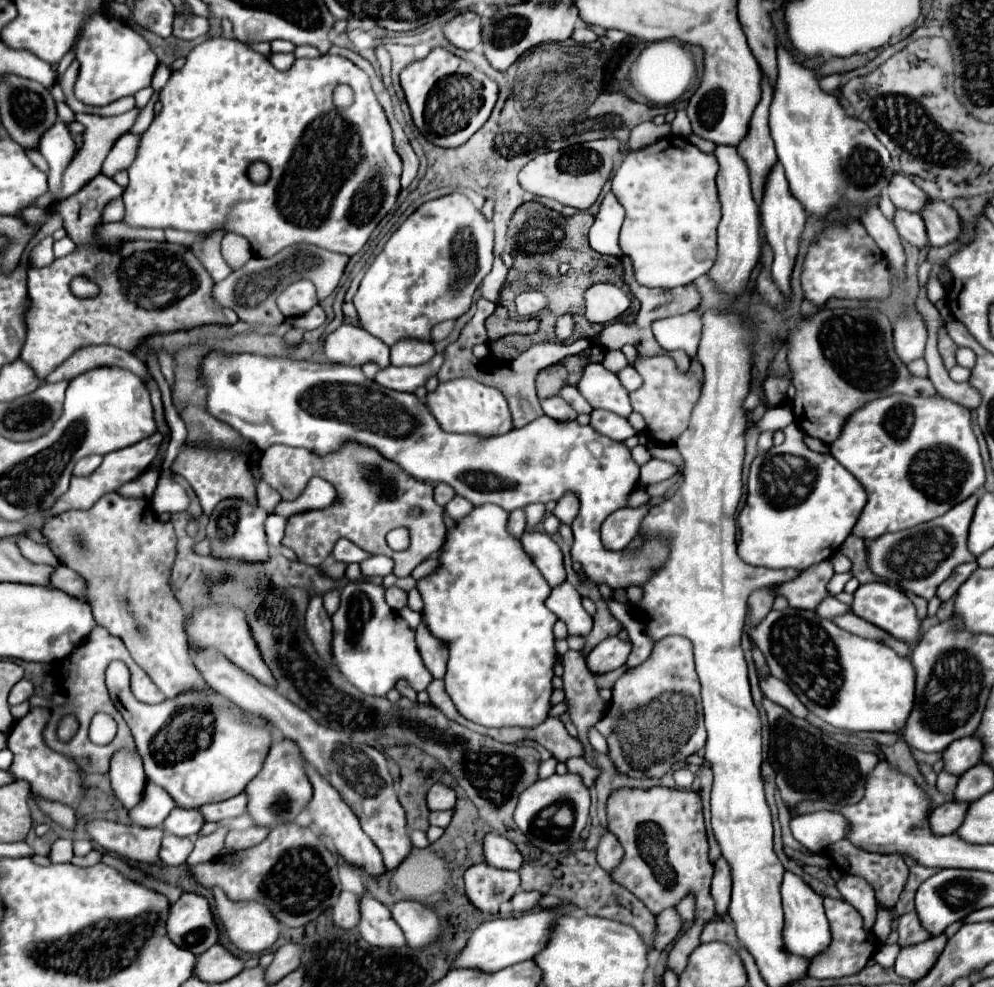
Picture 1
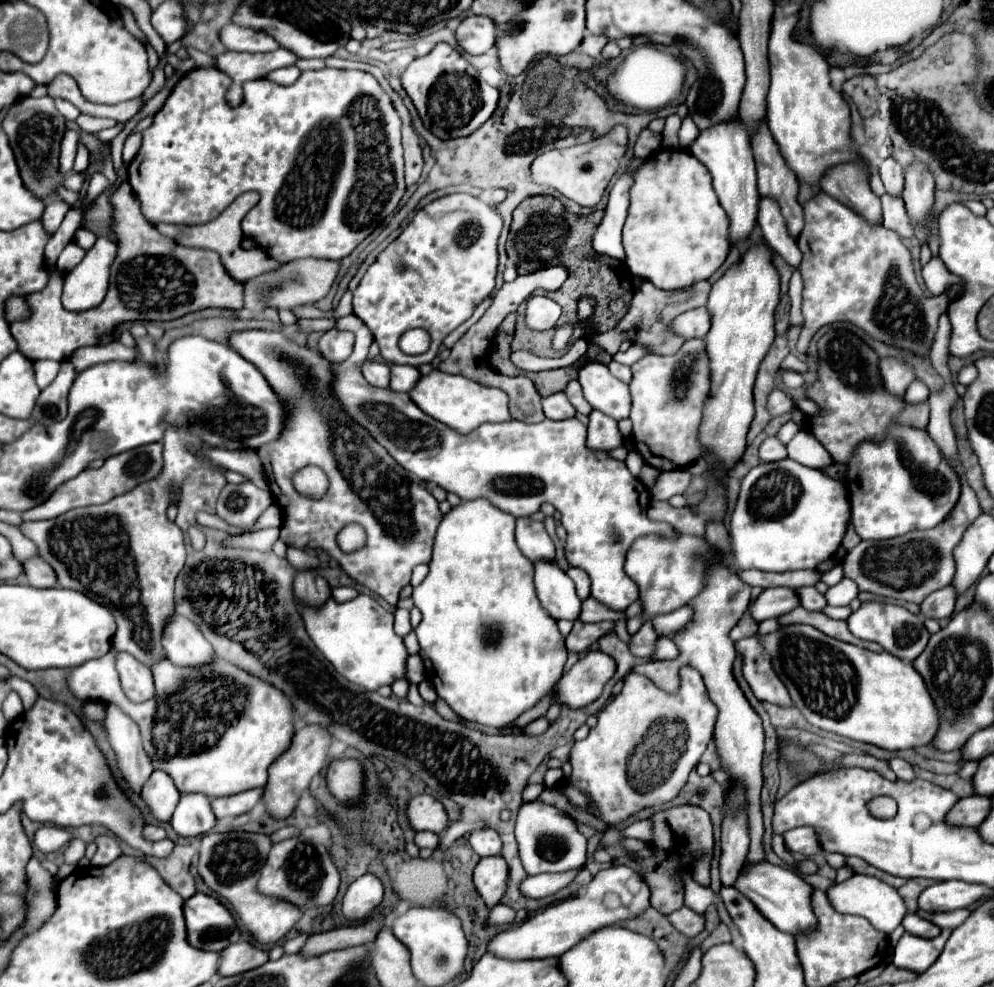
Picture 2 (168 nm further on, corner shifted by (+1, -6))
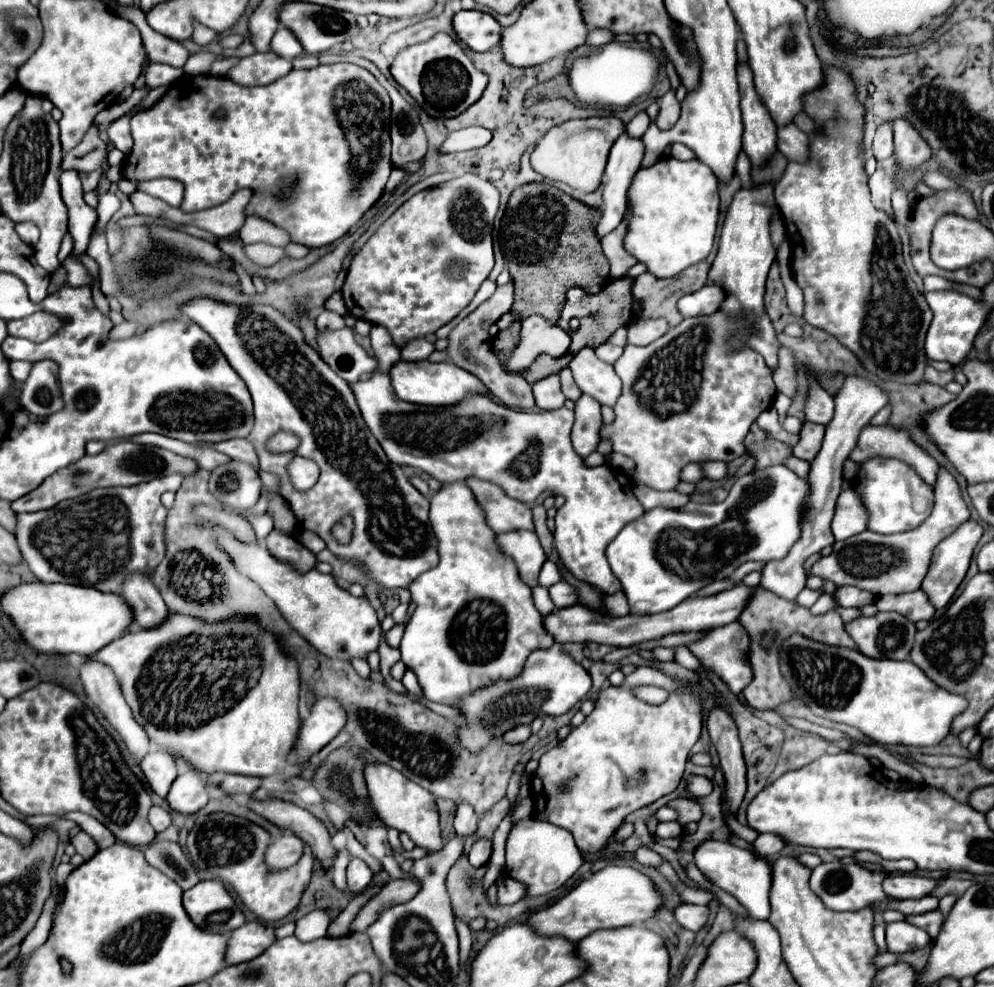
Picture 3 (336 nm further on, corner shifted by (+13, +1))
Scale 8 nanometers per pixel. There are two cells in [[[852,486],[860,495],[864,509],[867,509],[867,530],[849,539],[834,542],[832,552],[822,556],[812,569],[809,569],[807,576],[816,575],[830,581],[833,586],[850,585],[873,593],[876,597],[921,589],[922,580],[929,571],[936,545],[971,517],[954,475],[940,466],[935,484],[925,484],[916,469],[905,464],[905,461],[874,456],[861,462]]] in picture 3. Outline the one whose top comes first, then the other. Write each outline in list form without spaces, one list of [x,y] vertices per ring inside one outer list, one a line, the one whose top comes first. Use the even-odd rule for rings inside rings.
[[[874,456],[861,462],[853,489],[867,509],[867,530],[891,534],[909,531],[922,524],[932,514],[935,492],[933,485],[925,484],[916,469],[896,458]]]
[[[941,466],[938,468],[933,487],[935,500],[932,514],[918,527],[891,534],[865,530],[849,539],[836,541],[832,546],[832,552],[822,556],[812,569],[809,569],[807,576],[816,575],[830,581],[833,586],[850,585],[873,593],[876,597],[921,589],[922,580],[929,571],[936,545],[971,517],[956,478],[948,469]]]

